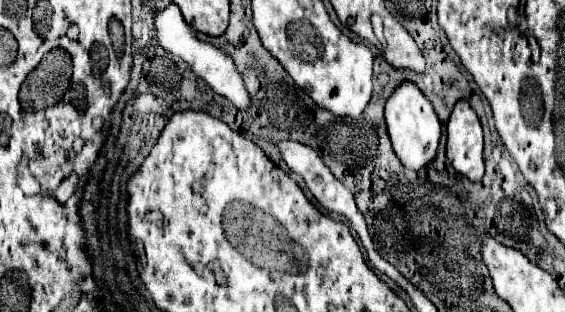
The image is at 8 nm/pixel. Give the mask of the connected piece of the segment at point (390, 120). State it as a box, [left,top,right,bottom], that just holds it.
[385,81,441,171]

